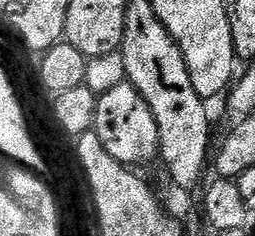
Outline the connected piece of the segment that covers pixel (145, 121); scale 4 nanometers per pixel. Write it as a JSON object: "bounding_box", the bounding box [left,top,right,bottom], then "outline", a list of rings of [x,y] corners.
{"bounding_box":[92,83,159,167],"outline":[[[129,83],[112,87],[112,91],[99,97],[92,132],[98,136],[100,143],[104,143],[104,151],[108,151],[108,155],[112,155],[112,159],[121,165],[139,167],[138,165],[146,165],[149,161],[159,160],[158,128],[152,107],[144,103],[140,91],[136,91]]]}

